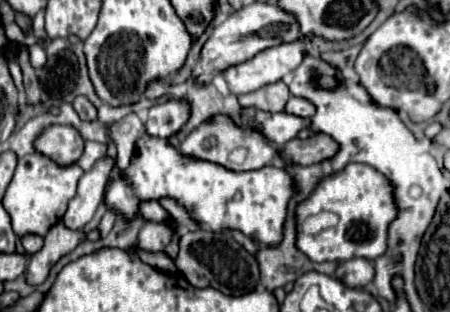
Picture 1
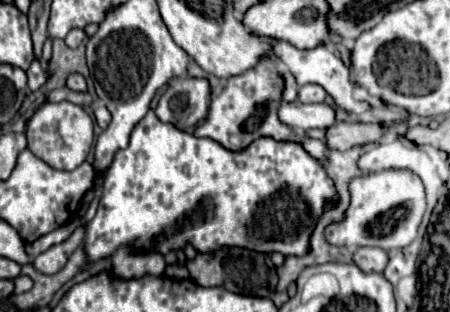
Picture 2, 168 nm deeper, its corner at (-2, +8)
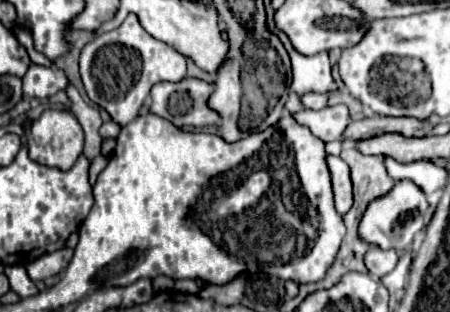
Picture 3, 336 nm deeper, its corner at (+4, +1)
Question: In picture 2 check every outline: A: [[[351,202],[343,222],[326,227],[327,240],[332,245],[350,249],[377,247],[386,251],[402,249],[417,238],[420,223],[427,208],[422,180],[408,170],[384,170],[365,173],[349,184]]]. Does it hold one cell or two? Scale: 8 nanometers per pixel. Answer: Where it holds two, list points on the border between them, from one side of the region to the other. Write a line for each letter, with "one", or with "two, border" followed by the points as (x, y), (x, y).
A: one

